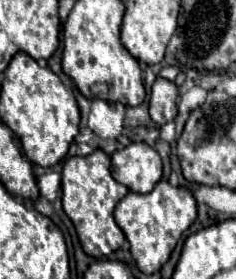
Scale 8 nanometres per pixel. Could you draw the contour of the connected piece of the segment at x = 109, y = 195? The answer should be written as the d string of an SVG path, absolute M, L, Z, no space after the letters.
M95 150L89 156L73 156L65 160L61 176L63 176L61 178L63 210L71 218L77 236L81 238L79 242L85 254L93 258L101 258L119 250L125 242L125 234L121 232L121 228L113 218L113 208L129 190L117 180L113 180L109 156L103 150Z

